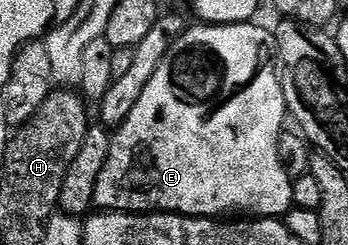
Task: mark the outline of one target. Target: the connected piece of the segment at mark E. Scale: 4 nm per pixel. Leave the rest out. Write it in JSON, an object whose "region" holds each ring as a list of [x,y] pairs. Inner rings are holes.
{"region":[[[202,22],[202,23],[199,23],[199,24],[198,24],[198,25],[197,25],[197,26],[198,26],[198,27],[199,27],[199,28],[194,28],[194,26],[190,26],[190,27],[187,27],[187,29],[186,29],[186,31],[185,31],[185,32],[183,32],[183,33],[182,33],[182,35],[181,35],[181,36],[179,36],[179,37],[177,37],[177,39],[175,39],[175,40],[174,40],[174,41],[173,41],[173,43],[171,43],[171,45],[170,45],[170,49],[169,49],[169,50],[168,50],[168,54],[167,54],[167,55],[166,55],[166,57],[165,57],[165,58],[164,58],[164,62],[160,62],[160,66],[158,66],[158,67],[157,67],[157,68],[156,68],[156,74],[152,74],[152,78],[148,78],[148,86],[144,86],[144,94],[140,94],[140,99],[139,99],[139,100],[138,100],[138,101],[137,101],[137,102],[136,102],[136,106],[135,106],[135,108],[134,108],[134,109],[133,109],[133,110],[132,110],[132,114],[128,114],[128,118],[127,118],[127,119],[126,119],[126,120],[125,120],[125,122],[124,122],[124,123],[122,123],[122,124],[121,124],[121,126],[119,126],[119,127],[118,127],[118,129],[117,129],[117,130],[116,130],[116,131],[115,131],[115,132],[114,132],[114,133],[113,133],[113,136],[112,136],[112,139],[111,139],[111,141],[110,141],[110,153],[109,153],[109,154],[108,154],[108,158],[107,158],[107,159],[106,159],[106,161],[105,161],[105,162],[104,162],[104,170],[100,170],[100,182],[96,182],[96,194],[95,194],[95,195],[94,195],[94,203],[95,203],[95,205],[97,205],[97,207],[98,207],[98,208],[99,208],[99,209],[102,209],[102,210],[105,210],[105,211],[108,211],[108,212],[128,212],[128,213],[131,213],[131,214],[177,214],[177,215],[180,215],[180,216],[200,216],[200,217],[203,217],[203,218],[222,218],[222,217],[225,217],[225,215],[224,215],[224,214],[225,214],[225,212],[242,212],[242,213],[238,213],[238,214],[245,214],[245,215],[246,215],[246,216],[247,216],[247,217],[250,217],[250,218],[282,218],[282,217],[285,217],[285,215],[286,215],[286,213],[287,213],[287,212],[289,212],[289,211],[290,211],[290,209],[291,209],[291,207],[292,207],[292,205],[293,205],[293,203],[294,203],[294,185],[293,185],[293,183],[292,183],[292,181],[291,181],[291,178],[290,178],[290,175],[289,175],[289,174],[287,174],[287,173],[286,173],[286,171],[285,171],[285,170],[284,170],[284,166],[283,166],[283,165],[282,165],[282,163],[281,163],[281,162],[280,162],[280,158],[279,158],[279,157],[278,157],[278,139],[280,139],[280,137],[281,137],[281,136],[282,136],[282,134],[283,134],[283,131],[284,131],[284,125],[282,125],[282,123],[284,123],[284,122],[285,122],[285,120],[288,120],[288,113],[287,113],[287,111],[286,111],[286,99],[285,99],[285,98],[284,98],[284,90],[283,90],[283,89],[282,89],[282,77],[281,77],[281,75],[280,75],[280,65],[279,65],[279,63],[278,63],[278,61],[277,61],[277,59],[276,59],[276,45],[275,45],[275,42],[274,42],[274,33],[273,33],[273,31],[271,31],[271,29],[270,29],[270,28],[269,28],[269,27],[268,27],[268,28],[267,28],[267,29],[266,29],[266,28],[261,28],[261,26],[260,26],[260,25],[258,25],[258,22],[247,22],[247,23],[244,23],[244,24],[208,24],[208,23],[205,23],[205,22]]]}

